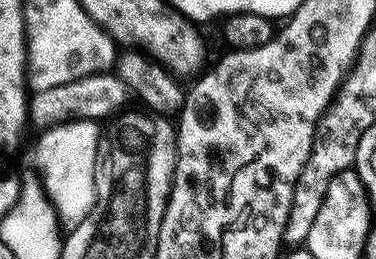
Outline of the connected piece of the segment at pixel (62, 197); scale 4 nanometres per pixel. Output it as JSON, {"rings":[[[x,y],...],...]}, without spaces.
{"rings":[[[78,120],[51,126],[39,135],[36,142],[35,169],[44,184],[44,191],[52,201],[56,217],[68,228],[73,228],[91,212],[96,200],[95,150],[98,148],[101,127],[96,122]]]}

